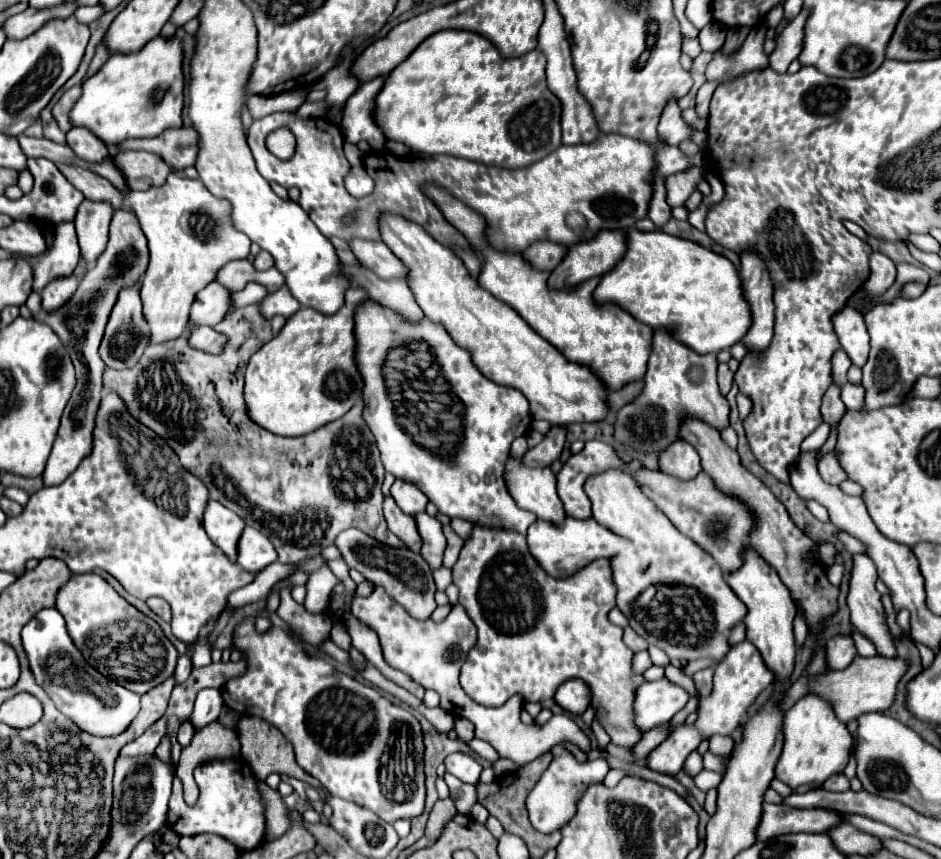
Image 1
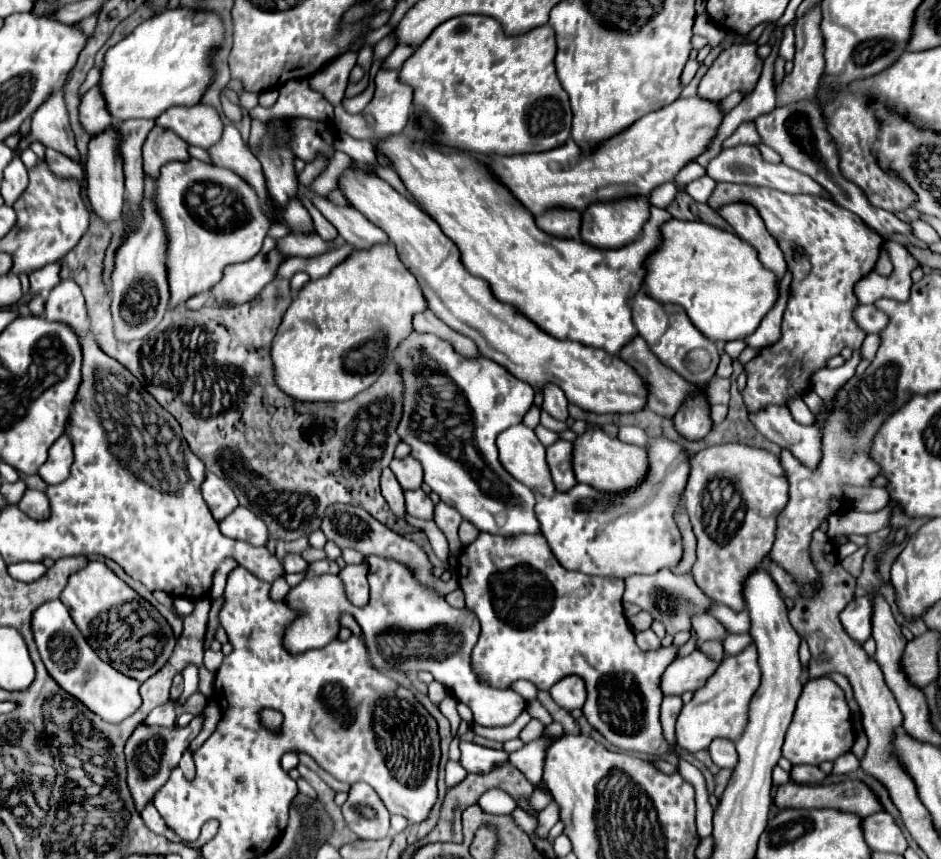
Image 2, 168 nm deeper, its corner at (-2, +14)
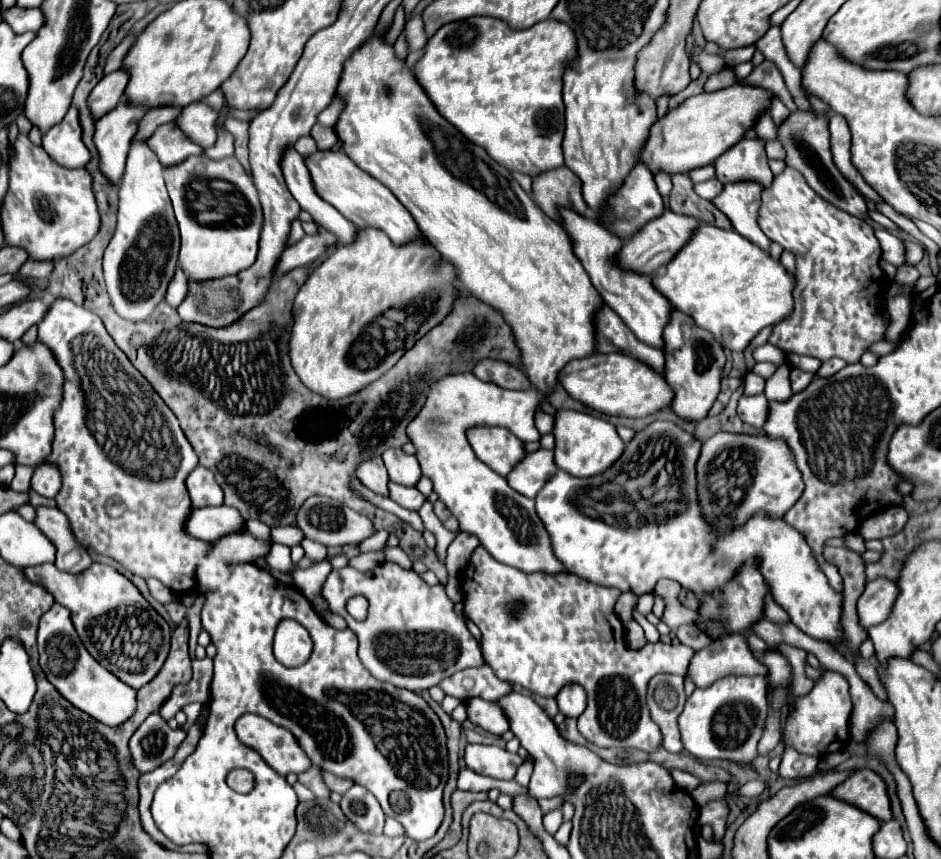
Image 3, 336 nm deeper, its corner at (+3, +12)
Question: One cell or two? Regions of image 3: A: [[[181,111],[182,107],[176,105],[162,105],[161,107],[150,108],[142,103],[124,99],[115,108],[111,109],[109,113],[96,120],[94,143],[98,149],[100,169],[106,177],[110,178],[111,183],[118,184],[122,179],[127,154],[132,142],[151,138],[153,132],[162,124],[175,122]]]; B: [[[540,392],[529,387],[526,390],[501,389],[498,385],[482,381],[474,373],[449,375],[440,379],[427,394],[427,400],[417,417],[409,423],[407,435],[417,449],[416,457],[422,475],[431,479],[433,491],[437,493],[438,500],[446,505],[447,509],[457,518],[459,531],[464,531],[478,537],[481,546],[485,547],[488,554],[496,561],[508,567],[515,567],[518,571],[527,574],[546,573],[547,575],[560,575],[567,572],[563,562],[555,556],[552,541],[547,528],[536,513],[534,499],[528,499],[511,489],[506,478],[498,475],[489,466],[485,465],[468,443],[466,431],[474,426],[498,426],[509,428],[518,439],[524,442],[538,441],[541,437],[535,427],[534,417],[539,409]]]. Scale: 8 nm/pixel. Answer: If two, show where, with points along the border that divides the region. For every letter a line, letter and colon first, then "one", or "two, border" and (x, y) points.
A: two, border (150, 108), (138, 122), (134, 139)
B: one

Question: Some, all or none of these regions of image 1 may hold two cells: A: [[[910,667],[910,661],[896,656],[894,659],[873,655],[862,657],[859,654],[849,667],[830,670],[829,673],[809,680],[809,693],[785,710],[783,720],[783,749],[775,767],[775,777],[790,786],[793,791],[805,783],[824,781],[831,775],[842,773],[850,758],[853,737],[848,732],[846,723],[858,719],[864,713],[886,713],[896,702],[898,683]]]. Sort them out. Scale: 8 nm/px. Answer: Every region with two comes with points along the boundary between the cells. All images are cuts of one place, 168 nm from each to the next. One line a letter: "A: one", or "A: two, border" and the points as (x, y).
A: two, border (809, 692), (811, 691), (825, 698), (837, 717), (845, 724)

